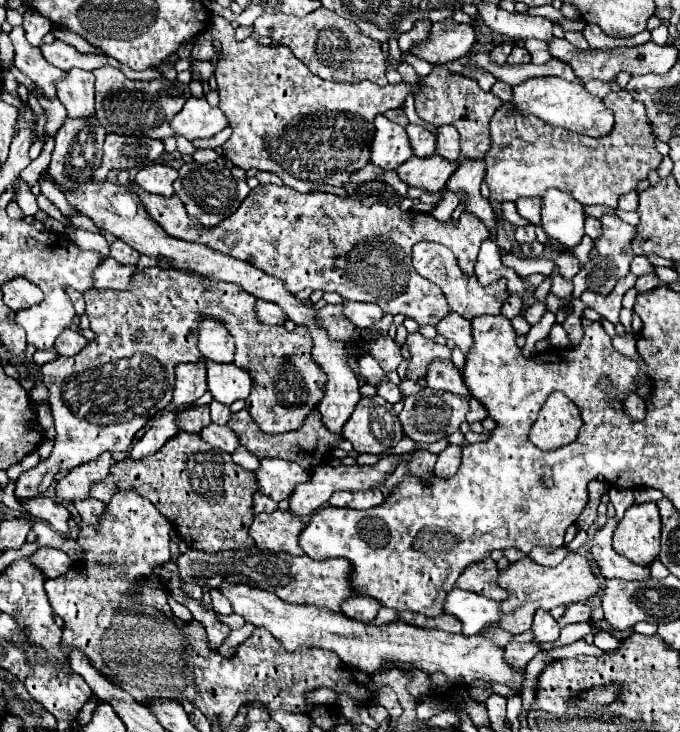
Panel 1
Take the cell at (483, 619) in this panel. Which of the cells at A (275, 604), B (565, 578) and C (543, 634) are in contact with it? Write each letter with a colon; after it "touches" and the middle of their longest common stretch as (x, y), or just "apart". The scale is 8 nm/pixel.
A: touches (469, 635)
B: touches (502, 613)
C: apart

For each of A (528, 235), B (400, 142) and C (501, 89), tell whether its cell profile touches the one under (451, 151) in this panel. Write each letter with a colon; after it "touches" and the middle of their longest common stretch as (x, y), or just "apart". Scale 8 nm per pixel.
A: apart
B: apart
C: apart

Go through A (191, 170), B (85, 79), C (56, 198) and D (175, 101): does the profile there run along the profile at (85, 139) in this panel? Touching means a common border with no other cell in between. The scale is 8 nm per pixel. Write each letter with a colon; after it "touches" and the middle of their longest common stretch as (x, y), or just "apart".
A: apart
B: touches (80, 117)
C: touches (54, 184)
D: touches (100, 125)

